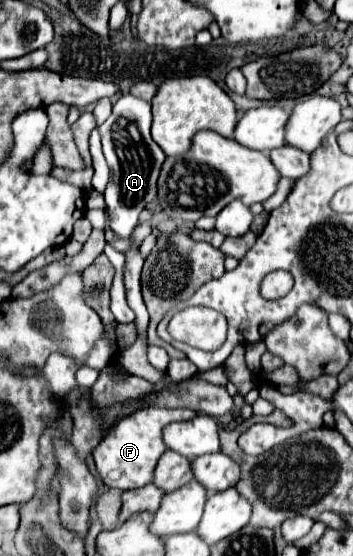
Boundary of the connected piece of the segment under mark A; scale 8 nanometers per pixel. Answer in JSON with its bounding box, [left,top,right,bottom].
[100,95,164,241]

